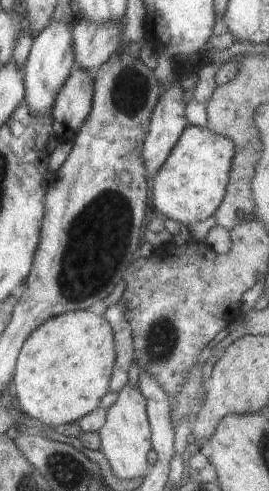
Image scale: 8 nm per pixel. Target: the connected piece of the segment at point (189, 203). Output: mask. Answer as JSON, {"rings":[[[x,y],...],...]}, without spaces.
{"rings":[[[188,124],[167,160],[155,172],[150,205],[156,209],[156,215],[186,225],[213,216],[225,196],[233,154],[235,144],[231,138]]]}

